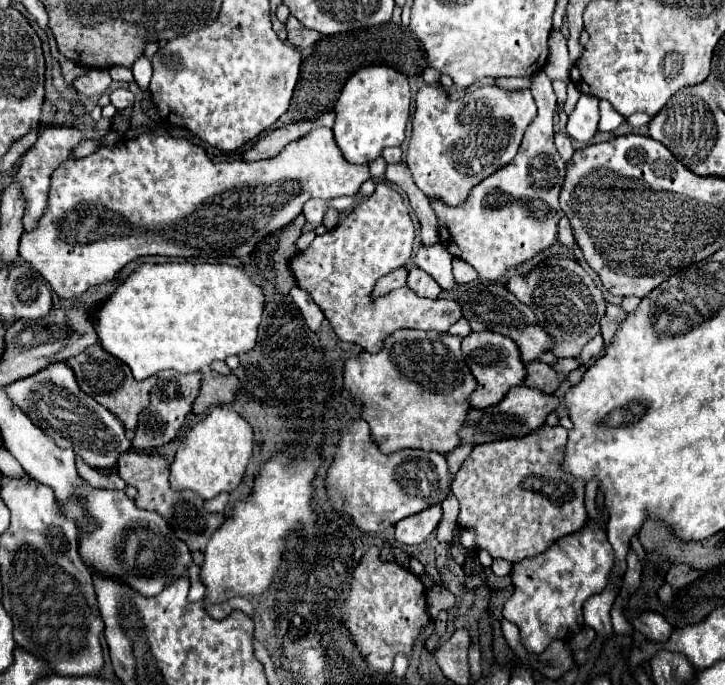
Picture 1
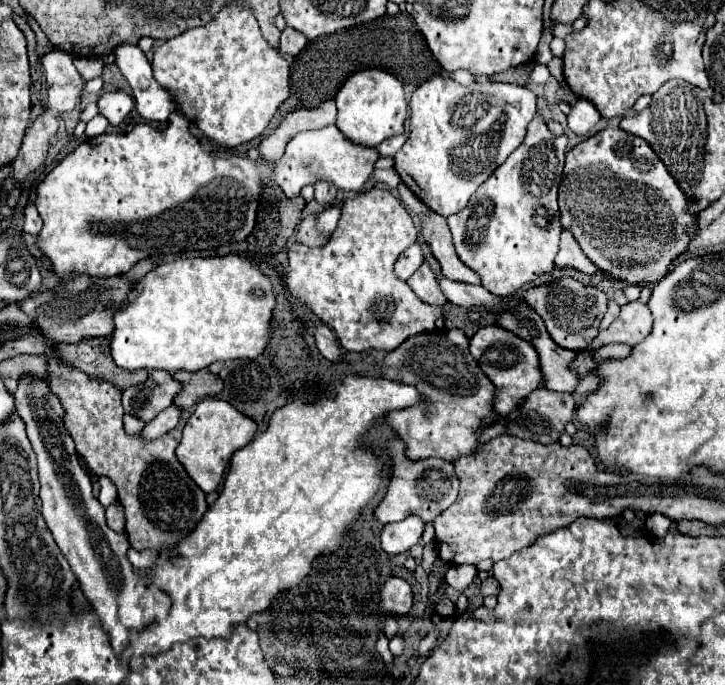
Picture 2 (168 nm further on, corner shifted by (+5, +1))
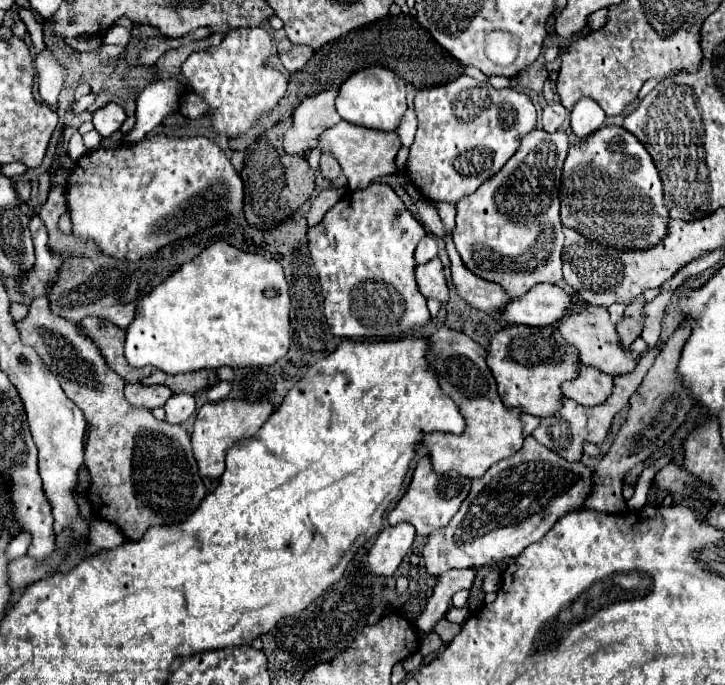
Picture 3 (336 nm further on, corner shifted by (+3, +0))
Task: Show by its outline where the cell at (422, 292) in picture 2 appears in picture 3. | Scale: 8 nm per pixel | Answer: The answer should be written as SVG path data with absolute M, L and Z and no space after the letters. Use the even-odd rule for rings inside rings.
M438 257L416 267L416 281L424 297L434 297L442 303L448 301L448 285L446 285L444 269Z

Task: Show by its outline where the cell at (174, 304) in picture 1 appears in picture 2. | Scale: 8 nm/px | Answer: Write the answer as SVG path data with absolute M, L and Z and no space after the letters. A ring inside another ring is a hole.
M228 254L216 258L186 258L160 264L150 270L128 294L134 298L114 312L114 332L110 352L122 370L188 370L208 368L218 360L256 358L268 344L270 318L274 310L274 292L270 280L248 260Z

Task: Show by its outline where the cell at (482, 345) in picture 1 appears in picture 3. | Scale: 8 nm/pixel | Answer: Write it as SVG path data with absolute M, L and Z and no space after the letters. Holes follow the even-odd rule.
M514 325L510 329L500 329L492 335L488 347L488 367L498 383L498 395L506 407L520 407L524 413L544 417L554 415L562 405L560 385L578 375L580 355L576 349L564 343L562 335L552 327L528 327Z

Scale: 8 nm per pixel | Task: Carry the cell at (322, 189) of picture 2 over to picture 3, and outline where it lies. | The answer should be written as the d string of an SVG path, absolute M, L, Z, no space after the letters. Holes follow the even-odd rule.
M322 153L322 157L320 157L320 171L322 171L322 175L326 177L326 179L336 179L338 175L340 175L340 165L336 163L336 159L332 157L332 155L328 155L328 153Z

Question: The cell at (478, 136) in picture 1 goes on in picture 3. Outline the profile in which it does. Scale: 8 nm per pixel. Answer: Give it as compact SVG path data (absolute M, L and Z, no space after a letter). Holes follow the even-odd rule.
M472 77L420 89L414 97L418 131L410 147L408 177L432 201L458 203L496 175L518 151L526 133L536 127L536 109L528 95L514 89L494 89Z

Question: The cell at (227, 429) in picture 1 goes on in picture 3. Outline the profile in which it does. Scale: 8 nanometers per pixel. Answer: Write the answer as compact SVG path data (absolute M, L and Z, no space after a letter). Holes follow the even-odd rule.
M224 399L218 403L206 403L200 407L194 423L194 433L192 433L192 447L194 447L194 457L198 461L198 469L202 477L218 479L224 473L224 457L226 451L246 439L254 437L258 429L264 425L264 421L272 415L274 407L270 403L248 403L248 401L234 401L234 399Z

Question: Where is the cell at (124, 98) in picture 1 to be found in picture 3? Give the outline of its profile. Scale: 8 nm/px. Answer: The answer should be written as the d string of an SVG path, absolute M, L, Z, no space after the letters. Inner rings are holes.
M108 103L106 107L98 109L94 115L92 115L92 123L94 123L94 129L100 133L100 137L110 137L114 131L120 129L120 125L124 123L126 119L126 113L124 109L118 105L118 103Z

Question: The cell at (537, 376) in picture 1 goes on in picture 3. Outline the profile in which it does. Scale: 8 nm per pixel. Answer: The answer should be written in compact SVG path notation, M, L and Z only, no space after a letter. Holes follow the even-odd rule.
M642 299L640 301L632 301L626 307L624 317L616 323L616 331L620 335L620 343L622 343L624 349L628 349L632 345L632 341L636 337L640 337L640 333L642 333L642 327L644 327L642 309L644 309L644 305L646 305L646 301L642 301Z

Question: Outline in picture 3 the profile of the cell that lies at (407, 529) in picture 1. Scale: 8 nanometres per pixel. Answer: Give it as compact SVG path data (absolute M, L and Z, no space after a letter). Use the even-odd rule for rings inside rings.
M400 523L394 527L386 527L378 533L372 547L364 553L364 571L376 577L390 577L396 573L404 555L410 551L414 541L414 527L408 523Z

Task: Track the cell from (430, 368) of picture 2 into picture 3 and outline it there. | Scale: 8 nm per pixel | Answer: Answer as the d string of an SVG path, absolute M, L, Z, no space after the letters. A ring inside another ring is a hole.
M446 327L438 329L430 339L434 345L434 357L430 357L430 361L434 363L440 387L458 403L466 419L466 429L462 435L430 433L424 437L424 447L430 451L430 461L436 473L458 471L470 479L482 477L494 463L514 455L520 449L524 441L522 409L504 407L496 391L496 381L486 365L486 349L482 345L472 341L468 335Z

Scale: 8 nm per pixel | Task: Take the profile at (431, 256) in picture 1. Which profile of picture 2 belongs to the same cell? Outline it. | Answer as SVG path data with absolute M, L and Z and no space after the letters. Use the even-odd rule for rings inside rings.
M438 274L438 286L442 290L442 294L448 298L448 302L456 304L456 306L464 306L464 308L472 308L472 306L482 306L488 312L500 310L500 302L494 294L490 294L486 288L482 286L472 286L472 284L462 284L462 282L452 282L448 280L444 274Z

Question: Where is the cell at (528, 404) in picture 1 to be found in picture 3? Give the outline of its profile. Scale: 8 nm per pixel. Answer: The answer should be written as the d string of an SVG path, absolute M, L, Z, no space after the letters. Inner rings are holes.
M657 348L655 351L646 351L646 355L640 359L640 363L638 363L638 367L636 367L634 373L615 377L613 393L604 405L584 407L584 405L580 405L580 403L576 403L572 399L564 399L564 405L562 405L562 409L556 415L550 415L550 417L544 417L542 419L540 427L534 431L534 439L538 443L550 447L552 451L556 451L560 457L564 457L568 461L580 461L582 455L584 455L584 451L582 451L584 443L598 445L598 443L602 443L606 439L606 433L608 433L608 427L610 427L614 415L628 406L631 396L640 387L642 377L650 369L650 365L654 363L658 353L659 349Z

